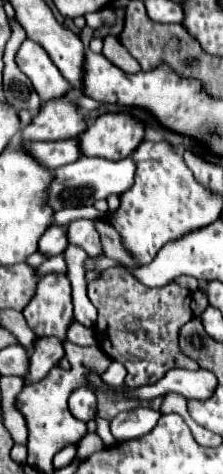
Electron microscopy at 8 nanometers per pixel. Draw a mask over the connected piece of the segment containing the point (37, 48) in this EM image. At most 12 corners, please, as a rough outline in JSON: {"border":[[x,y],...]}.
{"border":[[26,38],[16,64],[42,102],[72,90],[40,44]]}

